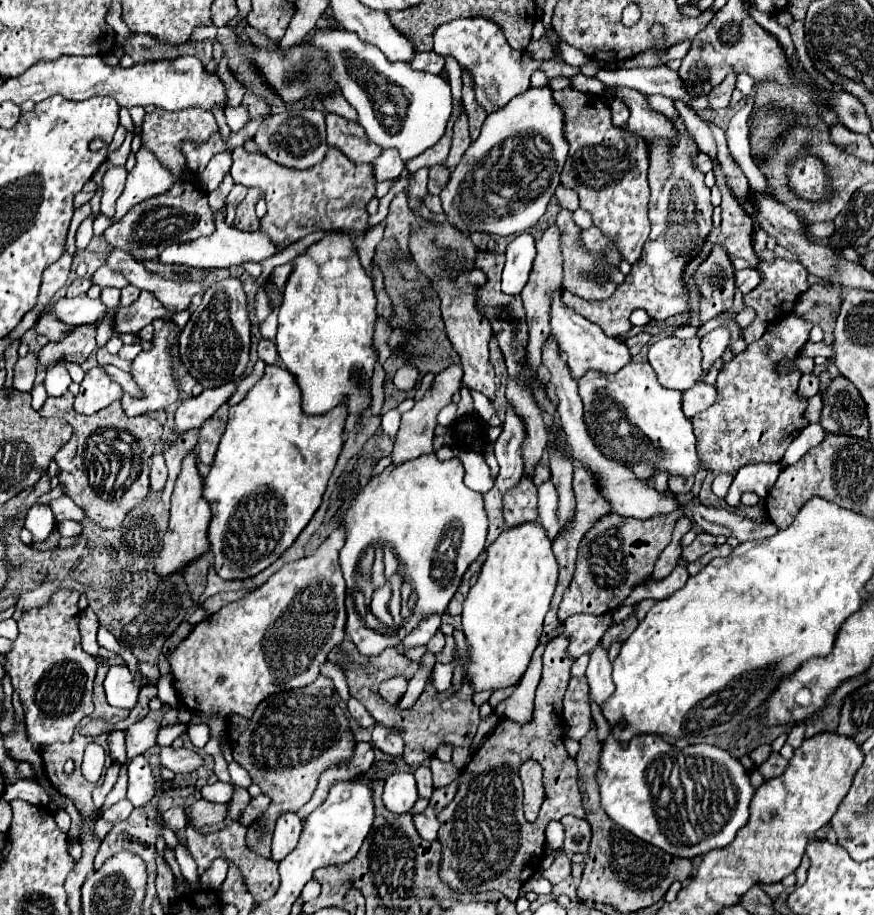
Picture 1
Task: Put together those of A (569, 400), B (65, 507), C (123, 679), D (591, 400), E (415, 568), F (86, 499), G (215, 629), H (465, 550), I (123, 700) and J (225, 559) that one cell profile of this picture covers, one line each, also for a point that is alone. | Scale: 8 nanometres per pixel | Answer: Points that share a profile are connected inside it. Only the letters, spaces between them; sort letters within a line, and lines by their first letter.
A
B
C I
D
E H
F
G
J

